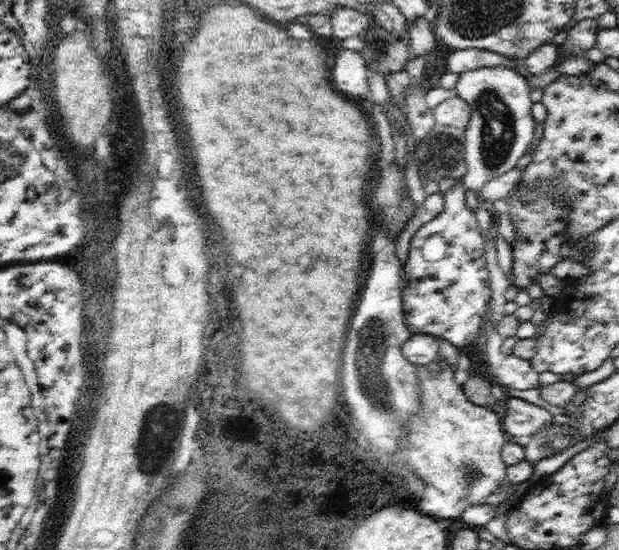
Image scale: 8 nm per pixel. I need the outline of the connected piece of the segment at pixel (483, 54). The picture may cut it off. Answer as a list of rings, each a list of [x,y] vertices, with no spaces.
[[[468,48],[468,50],[454,50],[448,56],[448,70],[454,74],[462,74],[476,68],[508,68],[516,70],[516,60],[508,58],[498,52]]]

